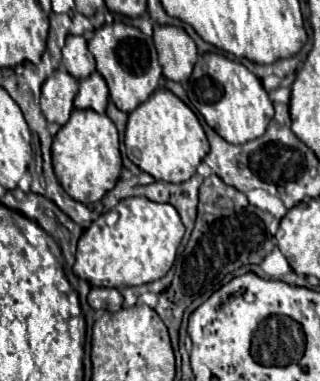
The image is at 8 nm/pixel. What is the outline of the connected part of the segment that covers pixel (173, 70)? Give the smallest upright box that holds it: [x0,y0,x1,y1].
[154,26,196,82]

